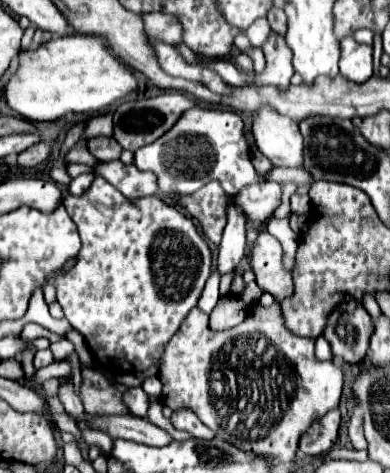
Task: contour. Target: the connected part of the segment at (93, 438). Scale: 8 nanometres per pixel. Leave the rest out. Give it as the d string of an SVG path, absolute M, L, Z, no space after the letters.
M78 422L78 426L80 426L80 430L82 430L82 434L84 434L84 440L88 442L88 446L96 444L96 446L102 448L102 452L110 452L110 450L112 450L112 438L110 438L108 434L98 432L98 430L90 430L90 428L86 426L86 422Z

